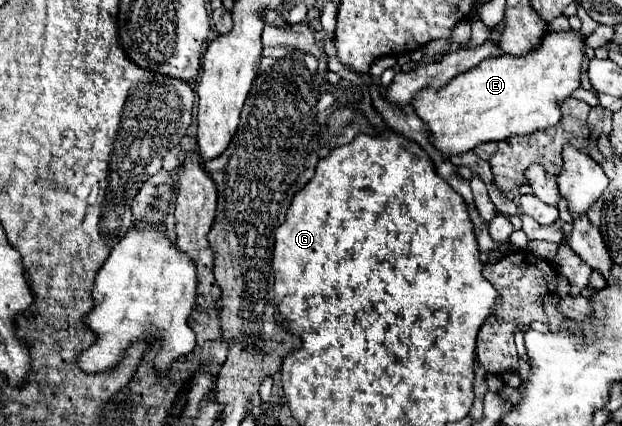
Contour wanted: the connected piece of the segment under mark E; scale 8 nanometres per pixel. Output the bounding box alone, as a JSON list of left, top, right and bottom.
[412,31,584,157]

